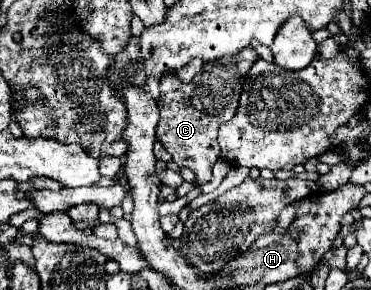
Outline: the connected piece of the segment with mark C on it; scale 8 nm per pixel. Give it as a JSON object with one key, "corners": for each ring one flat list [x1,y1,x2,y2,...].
{"corners":[[247,47,233,57,223,59,217,67,213,67,211,61,205,63,201,73,195,75,189,83,181,83,175,72,165,73,160,78,161,95,157,105,161,109,161,119,157,125,157,141,173,155,173,163,177,167,187,167,195,173,197,185,211,181,211,167,221,157,217,143,219,125,235,115,243,79,255,59,257,53]]}

